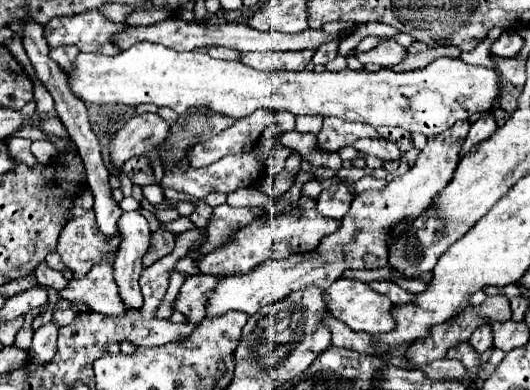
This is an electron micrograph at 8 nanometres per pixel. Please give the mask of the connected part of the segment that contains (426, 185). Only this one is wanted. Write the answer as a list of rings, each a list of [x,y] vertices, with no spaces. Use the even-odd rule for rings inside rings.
[[[456,123],[452,129],[428,137],[426,147],[420,151],[412,169],[408,169],[402,177],[392,179],[380,191],[364,191],[354,197],[348,215],[342,219],[342,227],[324,237],[316,251],[308,255],[296,255],[284,261],[260,263],[260,267],[252,269],[246,275],[234,275],[220,279],[218,285],[206,293],[206,317],[220,317],[228,311],[242,311],[246,315],[254,315],[256,311],[272,305],[292,291],[316,285],[328,289],[346,269],[378,269],[388,265],[388,241],[392,225],[404,219],[418,217],[432,199],[452,181],[452,175],[460,163],[460,151],[468,137],[470,123]],[[344,255],[344,259],[342,259]]]

